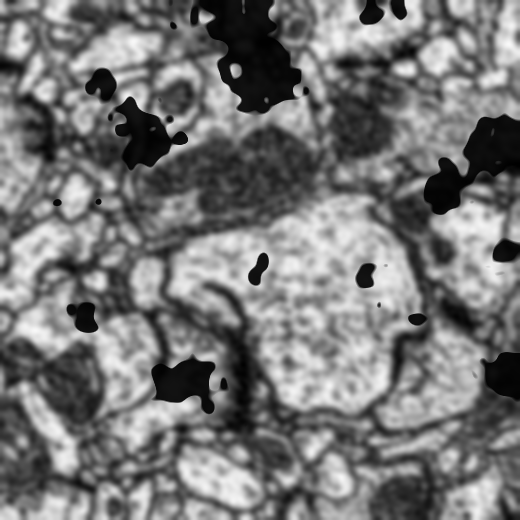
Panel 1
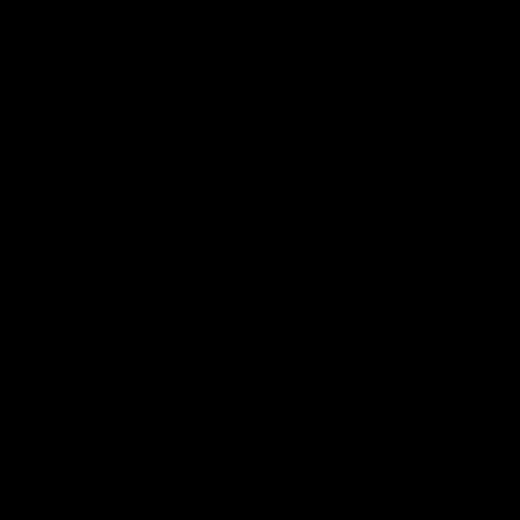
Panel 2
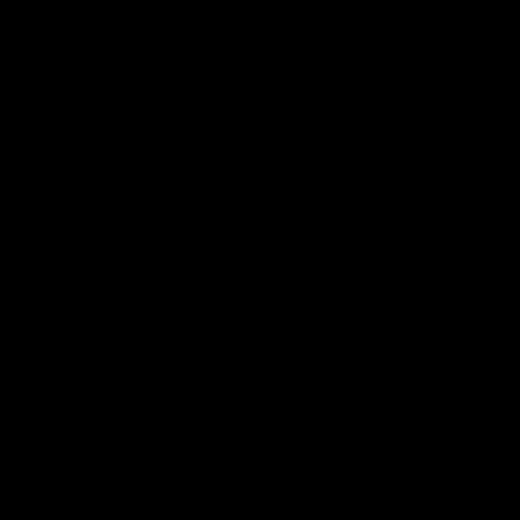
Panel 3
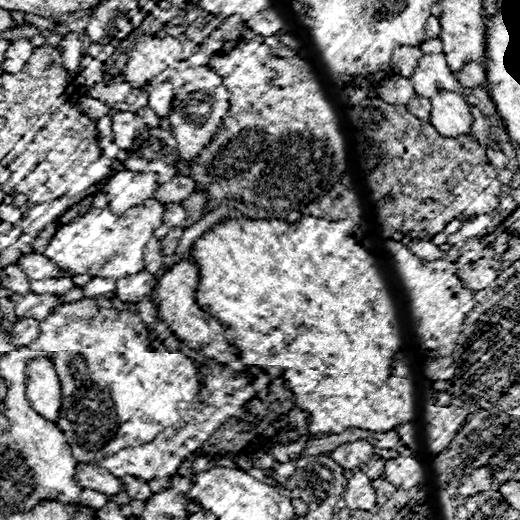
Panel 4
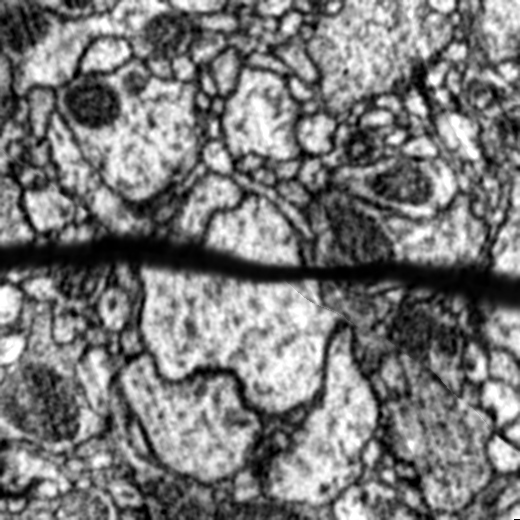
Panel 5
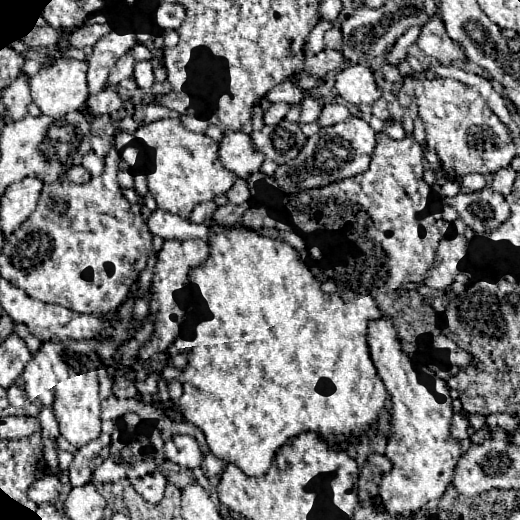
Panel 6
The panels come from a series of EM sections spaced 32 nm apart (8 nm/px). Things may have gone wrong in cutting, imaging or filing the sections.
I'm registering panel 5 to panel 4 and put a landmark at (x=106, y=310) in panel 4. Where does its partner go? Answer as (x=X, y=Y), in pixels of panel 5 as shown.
(x=192, y=135)

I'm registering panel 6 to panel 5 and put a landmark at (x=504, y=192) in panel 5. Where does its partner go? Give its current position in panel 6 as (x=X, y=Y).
(x=413, y=109)

